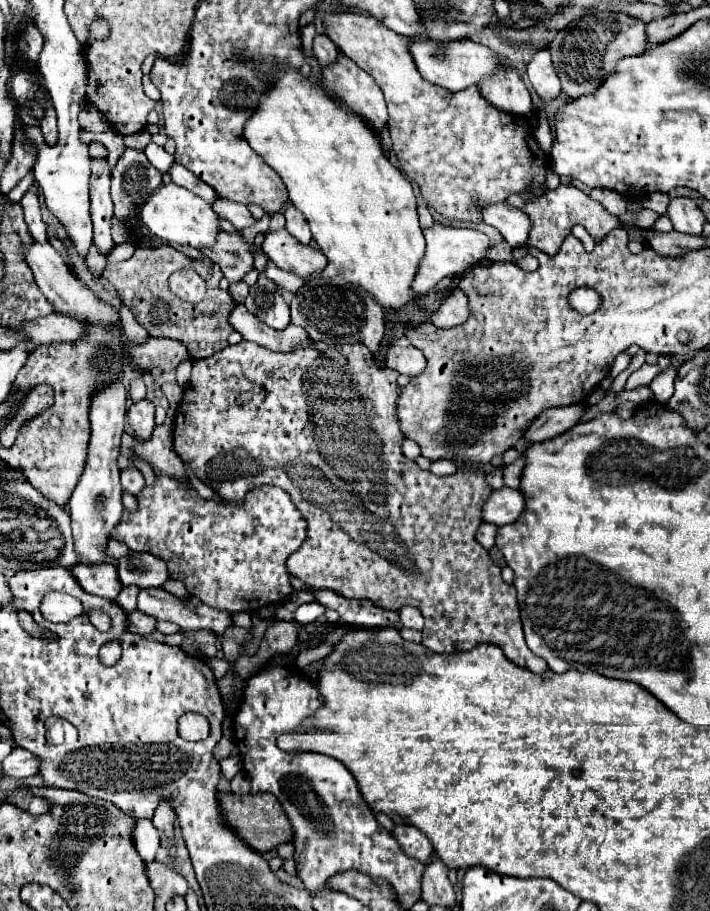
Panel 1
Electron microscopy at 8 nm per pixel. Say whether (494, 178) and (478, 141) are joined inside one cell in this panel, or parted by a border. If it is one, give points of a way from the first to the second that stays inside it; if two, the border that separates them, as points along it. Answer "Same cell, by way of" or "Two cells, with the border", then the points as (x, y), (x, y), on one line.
Same cell, by way of (493, 172)

